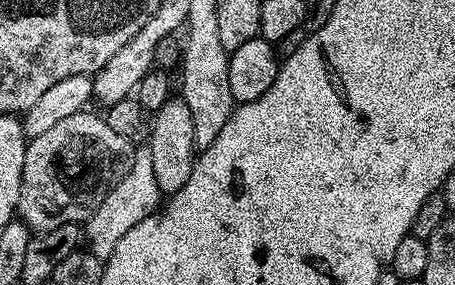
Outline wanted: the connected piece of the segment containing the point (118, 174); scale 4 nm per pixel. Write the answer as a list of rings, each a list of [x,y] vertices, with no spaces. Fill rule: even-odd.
[[[92,110],[70,114],[68,118],[61,119],[53,129],[46,130],[44,134],[32,137],[32,139],[26,143],[25,157],[23,158],[23,178],[21,179],[21,185],[19,186],[19,200],[17,202],[16,215],[27,227],[29,227],[29,229],[37,234],[55,230],[55,226],[63,226],[64,224],[81,224],[89,219],[89,215],[96,210],[99,206],[99,202],[103,202],[103,198],[107,198],[107,194],[119,183],[119,181],[121,181],[123,174],[127,170],[131,170],[134,151],[135,145],[133,145],[133,143],[127,138],[122,138],[117,131],[111,130],[111,126],[105,121],[104,115],[98,114],[98,116],[96,116]]]

